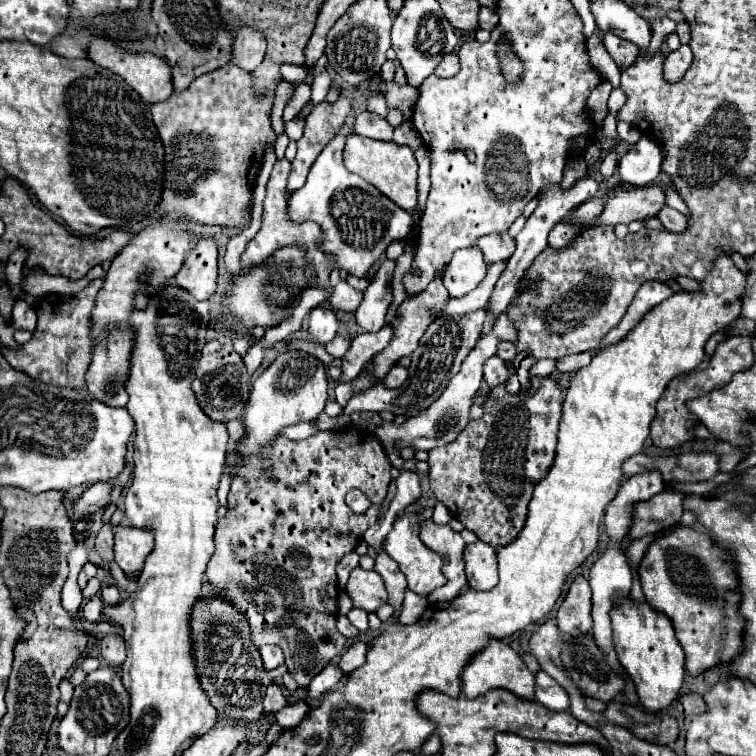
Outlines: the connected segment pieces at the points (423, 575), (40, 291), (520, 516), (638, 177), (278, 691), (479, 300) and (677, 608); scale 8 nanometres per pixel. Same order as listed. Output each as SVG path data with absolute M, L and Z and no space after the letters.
M426 508L417 513L405 513L403 517L399 517L391 529L391 533L385 539L385 551L399 563L399 569L403 571L403 575L407 577L407 585L411 591L419 593L419 595L427 595L433 589L445 585L445 577L441 573L441 557L435 555L435 551L431 551L421 539L419 539L419 531L421 531L421 523L430 519L433 514L433 508Z
M101 265L93 267L83 279L79 281L69 281L65 277L53 277L53 275L47 275L43 271L37 271L37 273L31 273L27 277L23 277L23 291L25 293L31 293L31 295L51 295L51 293L75 293L75 291L81 291L85 289L93 279L97 277L103 277L103 269Z
M531 377L529 381L529 389L521 389L515 395L509 395L507 389L501 389L501 385L493 387L485 397L483 417L471 421L455 441L429 451L429 483L435 497L457 521L495 549L507 545L523 529L533 487L547 475L555 457L563 391L553 377Z
M643 135L619 161L619 179L635 187L651 185L661 171L661 159L661 145Z
M269 683L265 689L265 697L263 697L263 707L267 711L267 715L273 715L275 711L279 711L285 705L285 695L283 689L277 683Z
M497 263L497 265L491 265L487 269L487 275L485 279L471 291L467 293L465 297L459 297L459 299L449 299L445 305L443 305L443 311L439 315L445 315L445 313L471 313L471 311L477 311L477 309L483 309L487 305L487 299L495 287L495 281L499 279L499 275L503 273L503 267L505 263Z
M677 525L671 531L661 531L655 535L653 543L649 545L641 565L639 565L639 577L643 585L643 593L647 603L655 609L665 613L675 627L677 639L685 651L685 669L691 675L699 675L705 669L715 667L717 663L727 663L735 657L735 653L741 651L741 635L743 635L743 619L737 613L739 603L739 591L735 581L735 569L731 569L731 559L727 553L723 553L709 535L695 527Z

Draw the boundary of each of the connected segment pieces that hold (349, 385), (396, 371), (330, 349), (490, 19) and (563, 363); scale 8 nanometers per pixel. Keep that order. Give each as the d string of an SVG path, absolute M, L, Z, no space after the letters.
M353 379L353 381L347 381L347 383L339 383L339 385L335 387L337 403L339 403L341 407L345 407L345 405L347 405L347 401L349 401L353 395L357 395L357 393L353 391L353 387L355 387L355 381L357 381L357 379Z
M395 365L395 367L387 373L387 377L385 377L385 387L387 387L387 389L397 389L405 379L407 379L407 369L401 367L401 365Z
M336 335L336 337L329 343L326 343L324 347L330 355L342 359L350 345L351 342L349 340L344 339L340 335Z
M481 7L479 9L479 27L481 29L487 29L491 31L495 25L497 25L497 13L493 9L487 9L487 7Z
M583 351L579 355L567 355L567 357L559 359L557 369L559 371L577 371L577 369L585 367L589 361L591 361L591 353L587 353L587 351Z

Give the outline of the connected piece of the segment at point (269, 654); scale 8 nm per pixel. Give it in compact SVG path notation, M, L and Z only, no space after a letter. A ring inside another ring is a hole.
M263 645L263 647L259 649L259 653L261 653L261 657L263 657L265 669L275 669L275 667L283 665L283 661L285 661L283 651L281 651L279 645Z

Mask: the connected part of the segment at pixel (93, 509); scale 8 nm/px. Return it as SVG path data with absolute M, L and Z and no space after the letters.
M95 483L95 485L89 485L81 497L77 497L73 503L71 503L71 519L73 521L83 521L87 517L91 517L93 513L97 513L99 509L107 507L109 503L109 493L111 493L111 485L109 483Z

